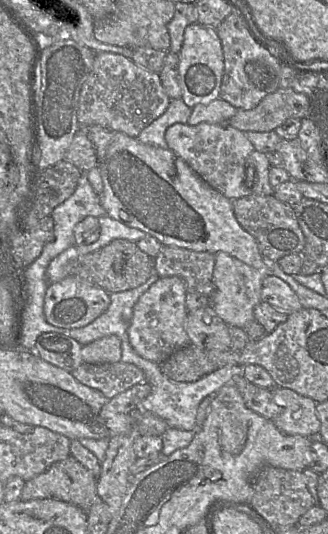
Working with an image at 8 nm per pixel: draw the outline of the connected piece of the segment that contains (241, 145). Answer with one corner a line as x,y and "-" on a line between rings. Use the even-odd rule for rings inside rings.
201,122
196,125
175,123
167,128
165,140
170,150
225,197
235,200
253,193
251,188
253,181
248,183
250,172
247,173
246,161
254,146
245,132
227,123

